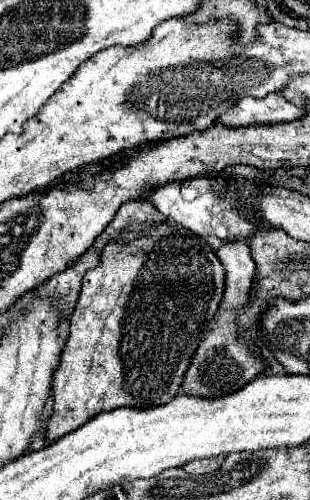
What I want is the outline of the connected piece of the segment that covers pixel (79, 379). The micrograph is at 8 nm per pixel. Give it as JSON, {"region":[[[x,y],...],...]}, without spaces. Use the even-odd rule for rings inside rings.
{"region":[[[161,223],[161,225],[153,225],[153,227],[133,225],[133,227],[125,229],[125,239],[127,239],[127,243],[123,243],[123,245],[109,243],[103,249],[99,267],[87,271],[85,277],[83,277],[81,293],[79,293],[75,311],[71,313],[71,319],[69,319],[69,337],[67,337],[67,343],[63,347],[63,353],[61,353],[61,365],[59,365],[59,371],[55,371],[55,377],[53,377],[51,389],[53,389],[53,401],[55,403],[53,403],[53,415],[47,423],[47,439],[49,441],[55,441],[55,439],[63,437],[65,433],[73,431],[75,427],[81,427],[87,419],[91,419],[93,415],[97,415],[101,411],[111,411],[111,409],[117,409],[117,407],[145,409],[149,405],[161,405],[165,401],[171,401],[179,393],[179,387],[183,383],[183,375],[185,375],[185,371],[191,363],[191,355],[195,353],[197,345],[201,343],[201,339],[203,339],[211,319],[217,313],[219,303],[221,303],[223,289],[225,289],[225,285],[223,285],[225,283],[225,271],[223,271],[223,265],[221,265],[219,257],[215,255],[215,251],[201,237],[189,233],[183,227],[179,227],[179,231],[175,231],[175,227],[171,223]]]}

